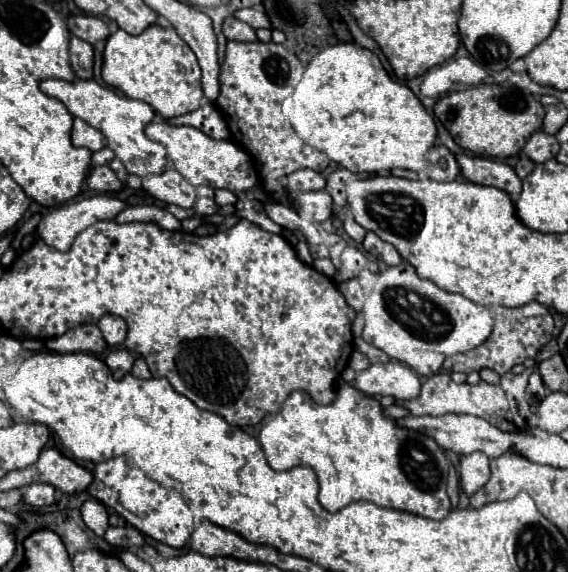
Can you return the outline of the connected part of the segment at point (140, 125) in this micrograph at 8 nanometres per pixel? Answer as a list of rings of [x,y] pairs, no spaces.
[[[46,79],[46,81],[40,81],[40,89],[48,97],[62,101],[74,117],[80,117],[88,125],[100,129],[104,133],[104,137],[108,139],[108,147],[124,163],[124,167],[128,169],[130,175],[146,177],[146,175],[164,173],[166,161],[168,161],[166,159],[166,147],[156,143],[156,141],[150,141],[144,133],[146,125],[150,125],[156,117],[154,109],[148,103],[116,95],[114,91],[98,85],[92,79],[90,81],[76,79],[74,83],[66,83],[66,81],[60,81],[60,79]]]

